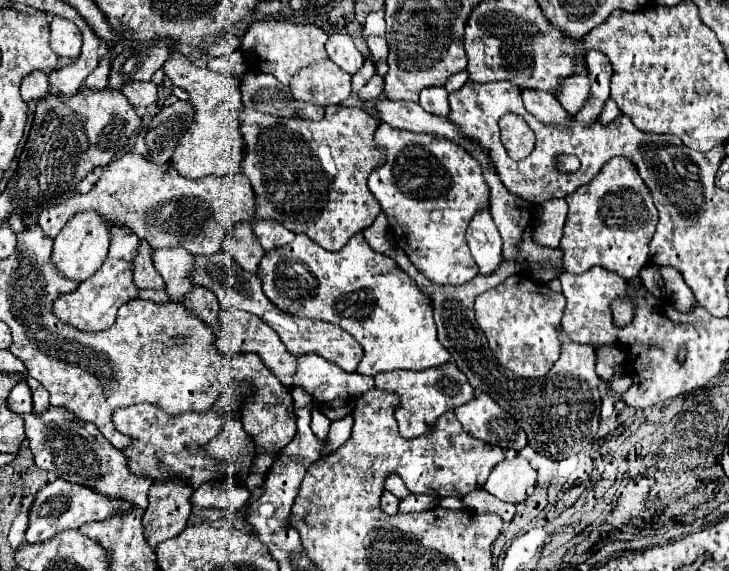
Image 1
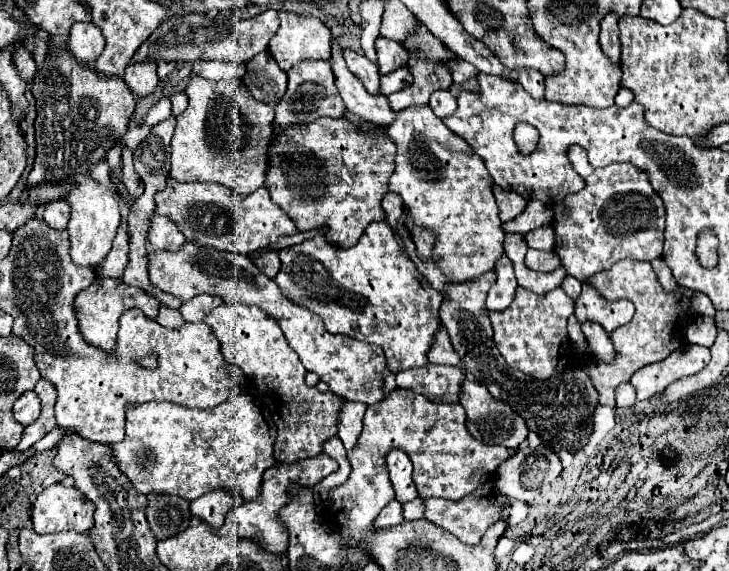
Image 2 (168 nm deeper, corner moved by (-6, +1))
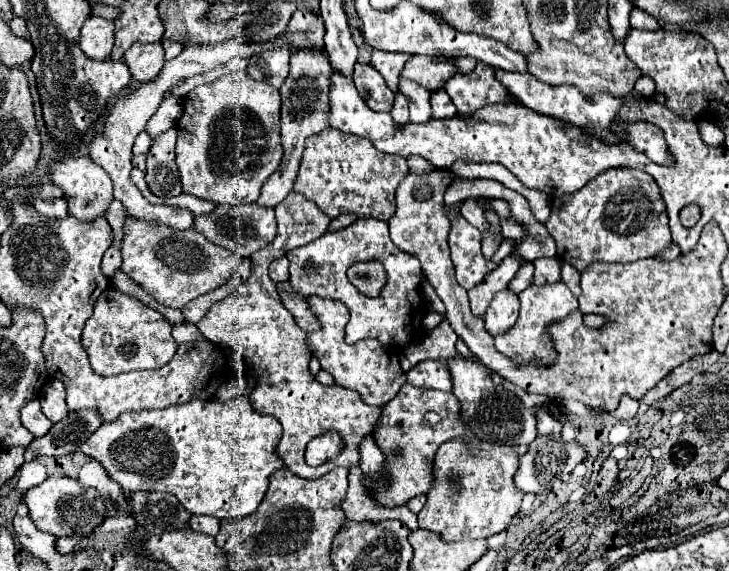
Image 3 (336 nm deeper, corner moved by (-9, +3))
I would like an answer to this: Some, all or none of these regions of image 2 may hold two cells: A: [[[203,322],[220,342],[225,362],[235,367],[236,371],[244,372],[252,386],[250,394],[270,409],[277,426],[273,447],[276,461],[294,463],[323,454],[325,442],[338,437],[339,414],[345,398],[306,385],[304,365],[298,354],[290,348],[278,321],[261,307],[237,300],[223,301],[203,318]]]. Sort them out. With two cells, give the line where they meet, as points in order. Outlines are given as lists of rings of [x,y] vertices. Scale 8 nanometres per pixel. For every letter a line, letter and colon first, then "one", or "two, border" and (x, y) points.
A: one

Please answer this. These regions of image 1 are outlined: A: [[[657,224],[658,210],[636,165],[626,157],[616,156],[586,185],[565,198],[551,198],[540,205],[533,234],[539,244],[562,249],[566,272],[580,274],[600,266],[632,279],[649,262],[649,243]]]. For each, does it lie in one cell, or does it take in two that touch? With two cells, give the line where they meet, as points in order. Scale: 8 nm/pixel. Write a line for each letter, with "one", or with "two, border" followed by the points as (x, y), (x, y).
A: two, border (565, 198), (568, 209), (559, 245)

